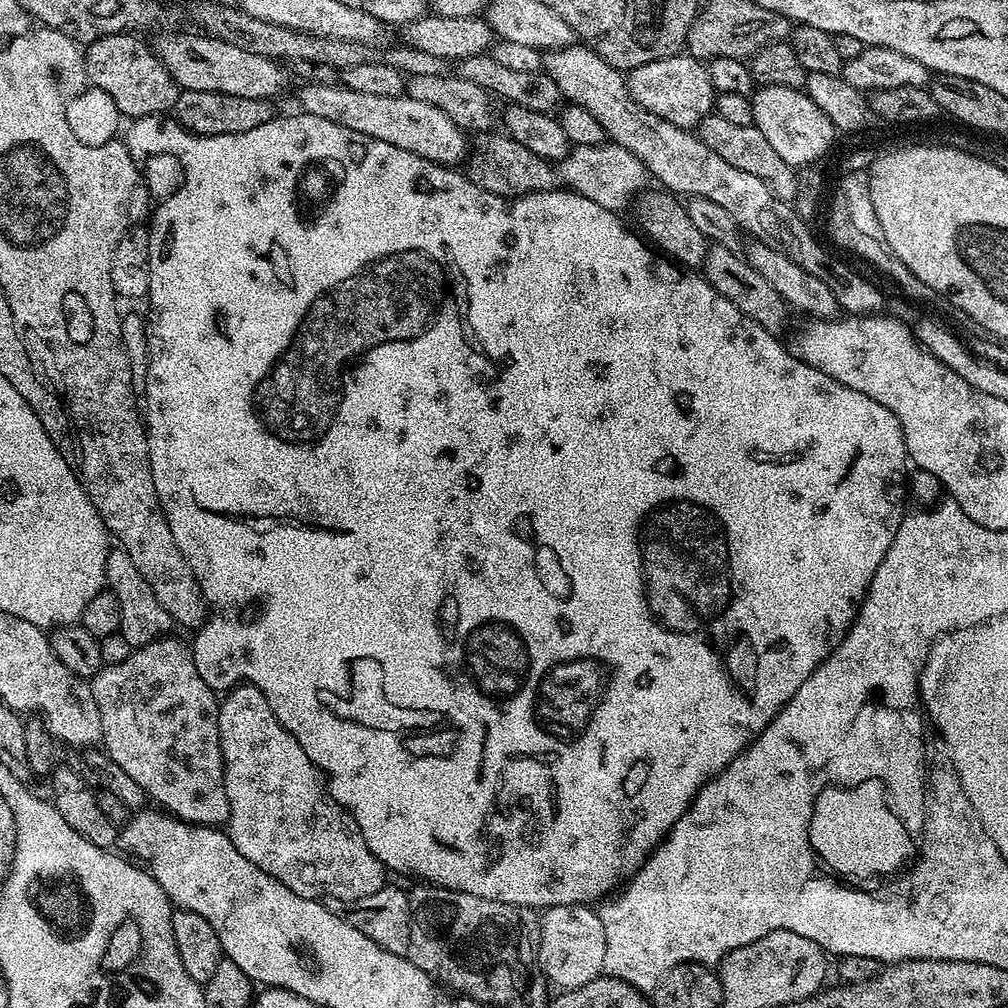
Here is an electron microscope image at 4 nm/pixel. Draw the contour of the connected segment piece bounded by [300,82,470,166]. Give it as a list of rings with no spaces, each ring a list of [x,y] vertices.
[[[305,83],[300,92],[300,104],[305,113],[318,118],[326,118],[326,122],[338,122],[338,126],[346,126],[346,130],[358,130],[358,134],[366,134],[366,138],[378,138],[378,142],[390,142],[390,146],[398,146],[398,150],[410,150],[410,154],[418,154],[431,164],[441,166],[459,165],[464,151],[469,151],[470,144],[464,141],[466,132],[459,128],[452,119],[438,106],[429,106],[426,102],[418,102],[418,98],[410,95],[386,96],[382,94],[361,94],[359,90],[350,90],[341,83],[332,85]]]

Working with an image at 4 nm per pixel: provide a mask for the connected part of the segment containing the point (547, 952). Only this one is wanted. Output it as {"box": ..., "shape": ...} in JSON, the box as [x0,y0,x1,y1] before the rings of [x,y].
{"box":[538,904,604,990],"shape":[[[585,904],[550,907],[541,913],[539,921],[538,965],[551,985],[557,985],[560,990],[581,988],[604,972],[604,927],[600,923],[599,913],[593,907]]]}

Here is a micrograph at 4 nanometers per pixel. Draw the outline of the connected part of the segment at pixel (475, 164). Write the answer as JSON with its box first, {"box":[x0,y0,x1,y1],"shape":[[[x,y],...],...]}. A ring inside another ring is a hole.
{"box":[466,130,558,196],"shape":[[[489,130],[479,133],[474,140],[474,152],[476,154],[472,158],[472,165],[466,168],[468,179],[474,181],[478,187],[487,192],[493,192],[495,196],[524,196],[528,192],[550,192],[557,187],[558,172],[551,163],[545,161],[543,156],[534,154],[534,150],[526,150],[526,146],[522,146],[522,142],[518,142],[514,137],[507,134],[499,136],[496,130]]]}

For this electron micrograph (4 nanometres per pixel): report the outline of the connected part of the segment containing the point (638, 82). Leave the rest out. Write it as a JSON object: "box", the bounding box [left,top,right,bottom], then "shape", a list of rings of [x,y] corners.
{"box":[626,54,718,129],"shape":[[[677,54],[670,58],[658,58],[658,62],[646,62],[646,66],[638,66],[631,69],[626,76],[628,93],[634,98],[634,102],[640,108],[645,108],[650,114],[658,114],[658,118],[666,118],[679,128],[695,129],[710,115],[713,115],[716,97],[718,95],[710,82],[705,61],[697,60],[691,54]]]}

